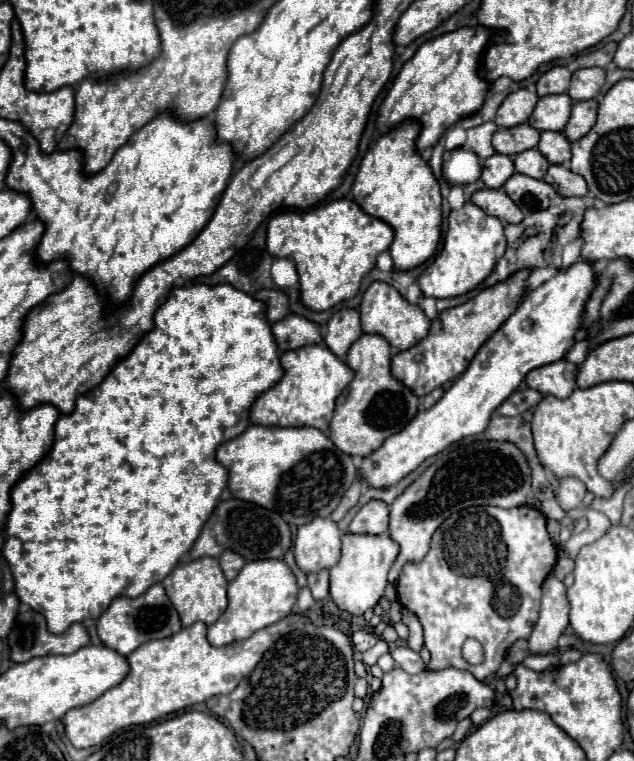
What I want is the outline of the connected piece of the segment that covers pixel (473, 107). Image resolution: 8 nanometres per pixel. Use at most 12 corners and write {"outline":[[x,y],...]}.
{"outline":[[461,26],[423,42],[385,96],[377,126],[421,124],[435,146],[475,114],[501,30]]}

